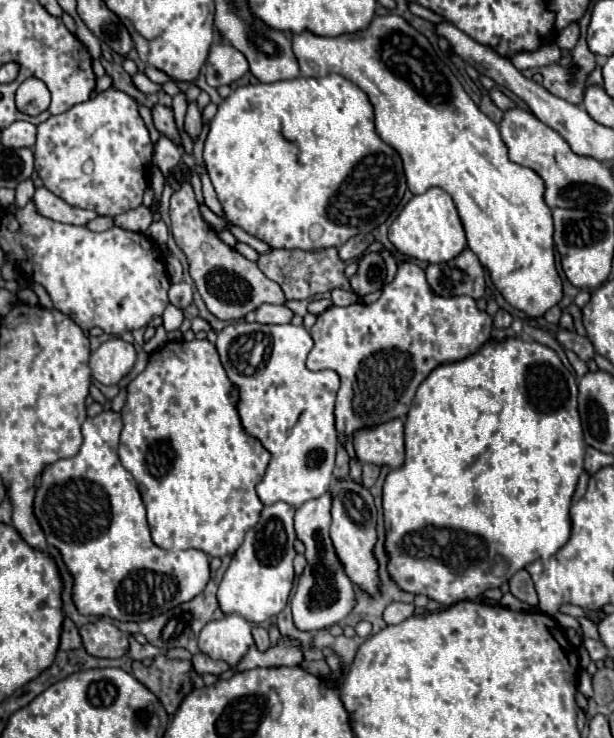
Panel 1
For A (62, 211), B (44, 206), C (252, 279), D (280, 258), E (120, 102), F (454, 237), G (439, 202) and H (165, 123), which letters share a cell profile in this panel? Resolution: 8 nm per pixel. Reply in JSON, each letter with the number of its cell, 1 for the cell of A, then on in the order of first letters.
{"A":1,"B":1,"C":2,"D":3,"E":4,"F":5,"G":5,"H":6}

